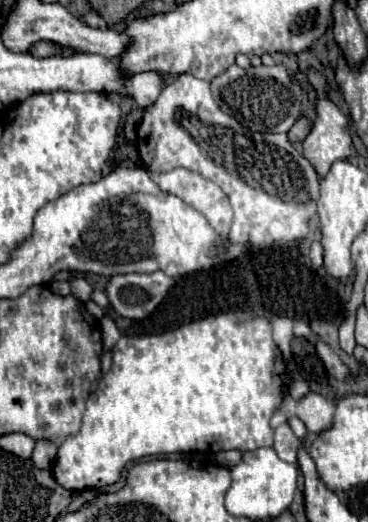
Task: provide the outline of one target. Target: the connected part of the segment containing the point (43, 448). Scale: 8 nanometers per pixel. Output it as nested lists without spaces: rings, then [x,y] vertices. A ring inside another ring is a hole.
[[[36,441],[34,453],[32,453],[32,461],[38,469],[50,469],[54,463],[58,447],[52,441]]]

